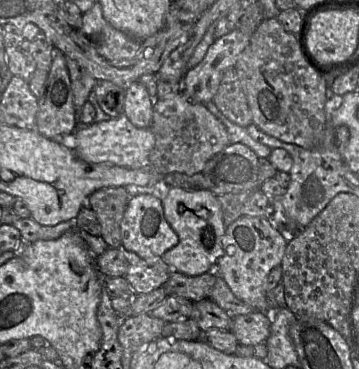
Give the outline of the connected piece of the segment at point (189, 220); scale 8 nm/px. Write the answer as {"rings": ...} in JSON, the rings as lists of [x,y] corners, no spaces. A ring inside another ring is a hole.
{"rings":[[[162,187],[159,198],[164,215],[171,228],[178,236],[176,246],[166,251],[161,257],[171,271],[188,276],[198,276],[215,271],[215,265],[223,254],[222,238],[226,231],[222,210],[217,196],[208,190],[189,191],[181,188]]]}

